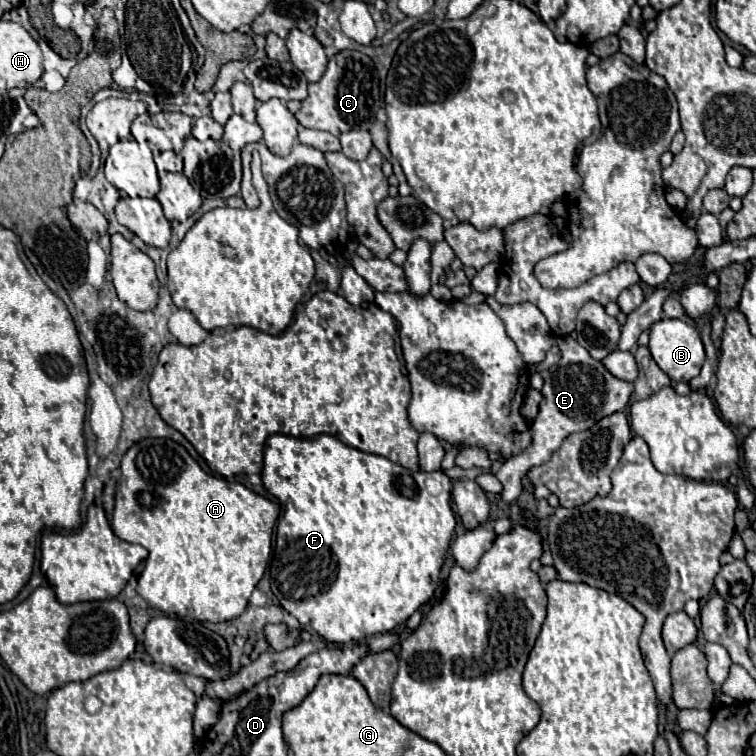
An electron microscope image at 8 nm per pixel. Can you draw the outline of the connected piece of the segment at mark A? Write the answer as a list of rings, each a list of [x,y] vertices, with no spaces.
[[[142,439],[138,441],[138,445],[132,445],[124,457],[122,457],[122,465],[120,465],[120,479],[118,479],[118,487],[116,487],[116,505],[114,505],[114,513],[112,513],[112,529],[114,533],[130,543],[138,543],[142,547],[146,547],[150,551],[144,571],[138,577],[138,595],[144,597],[154,609],[160,609],[164,613],[170,615],[178,615],[178,617],[190,617],[196,621],[210,621],[210,623],[222,623],[228,619],[234,619],[238,615],[244,613],[248,599],[254,591],[254,587],[258,585],[258,581],[262,579],[272,552],[272,531],[276,525],[276,519],[280,515],[280,507],[278,503],[260,497],[258,493],[246,489],[244,485],[237,482],[228,482],[225,478],[208,475],[206,471],[202,471],[202,467],[188,455],[188,451],[178,445],[176,441],[170,439]]]

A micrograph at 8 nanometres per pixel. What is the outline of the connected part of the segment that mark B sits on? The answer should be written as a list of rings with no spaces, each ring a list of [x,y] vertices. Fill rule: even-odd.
[[[660,319],[650,327],[650,345],[648,345],[654,361],[658,367],[672,379],[672,381],[690,381],[700,375],[700,369],[706,361],[702,339],[696,327],[688,321],[680,319]]]

